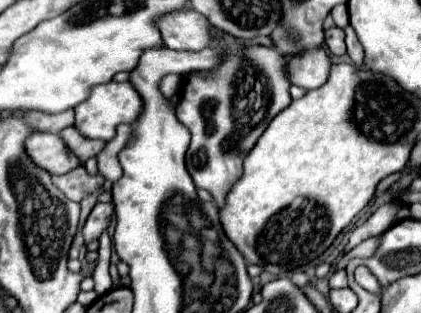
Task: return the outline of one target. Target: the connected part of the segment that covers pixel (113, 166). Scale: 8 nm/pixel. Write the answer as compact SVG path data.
M122 124L116 132L116 136L106 144L106 148L96 156L98 158L98 172L110 180L110 182L116 182L120 176L122 176L122 168L120 168L120 162L118 162L118 154L122 148L126 148L126 144L130 142L134 134L134 128L128 126L128 124Z

